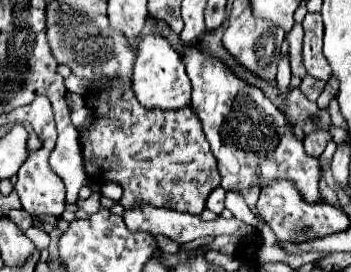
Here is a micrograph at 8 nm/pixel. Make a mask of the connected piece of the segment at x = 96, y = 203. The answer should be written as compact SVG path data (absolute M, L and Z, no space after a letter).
M93 192L89 198L83 200L78 199L76 206L78 209L83 210L87 214L91 215L100 208L100 199L102 195L100 193Z

